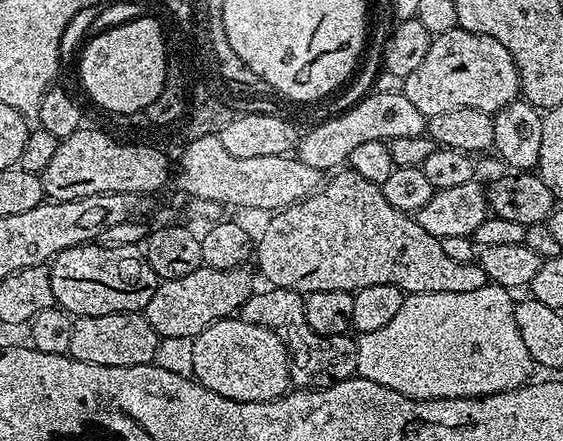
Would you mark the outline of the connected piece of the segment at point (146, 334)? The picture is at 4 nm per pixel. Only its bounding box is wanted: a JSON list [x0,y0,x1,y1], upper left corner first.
[67,310,159,366]

